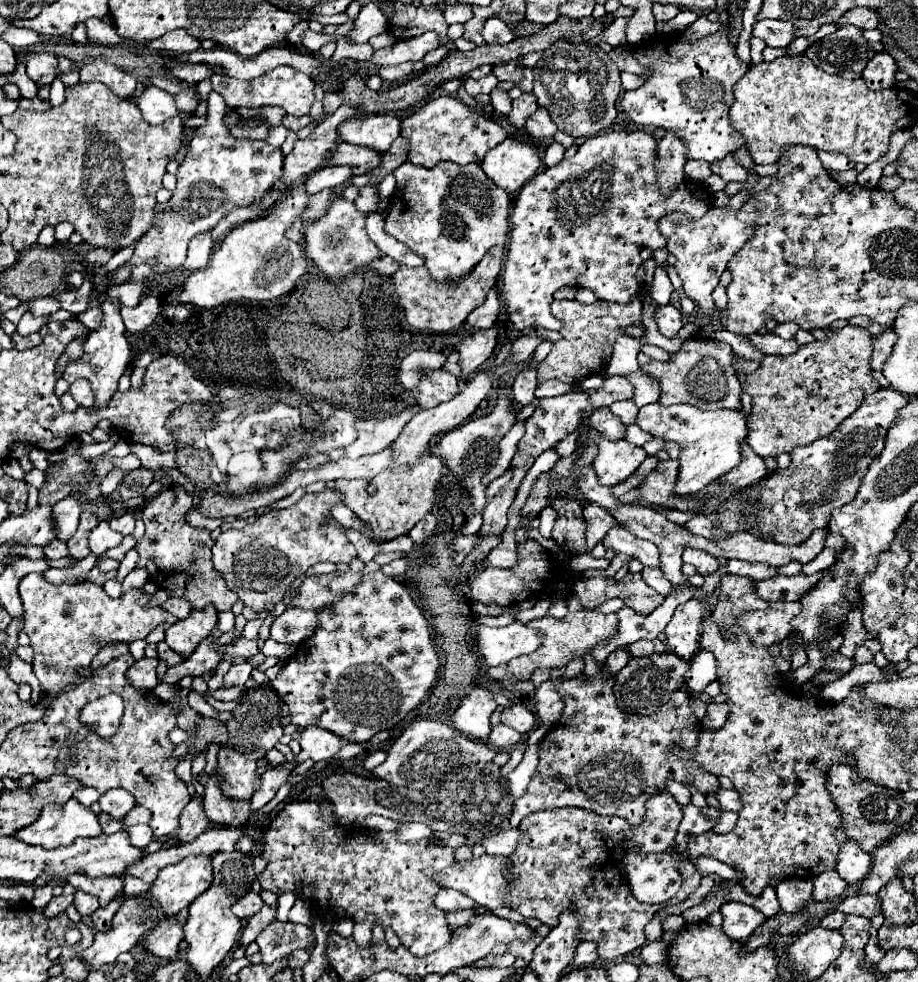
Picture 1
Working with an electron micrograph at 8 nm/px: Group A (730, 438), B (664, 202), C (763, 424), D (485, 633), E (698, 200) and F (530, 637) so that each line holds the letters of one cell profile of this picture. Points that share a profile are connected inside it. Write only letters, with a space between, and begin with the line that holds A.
A
B E
C
D F

